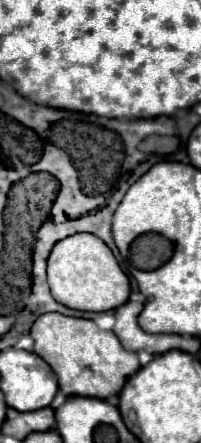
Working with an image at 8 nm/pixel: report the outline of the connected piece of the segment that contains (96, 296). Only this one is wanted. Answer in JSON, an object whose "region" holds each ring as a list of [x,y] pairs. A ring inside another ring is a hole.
{"region":[[[74,234],[74,236],[68,236],[60,242],[56,242],[56,246],[52,248],[50,258],[48,258],[48,284],[50,284],[50,290],[52,290],[52,296],[56,302],[60,302],[68,308],[74,308],[74,310],[82,310],[82,312],[116,310],[120,304],[124,304],[128,300],[128,294],[130,294],[128,276],[122,272],[112,250],[94,234]]]}

